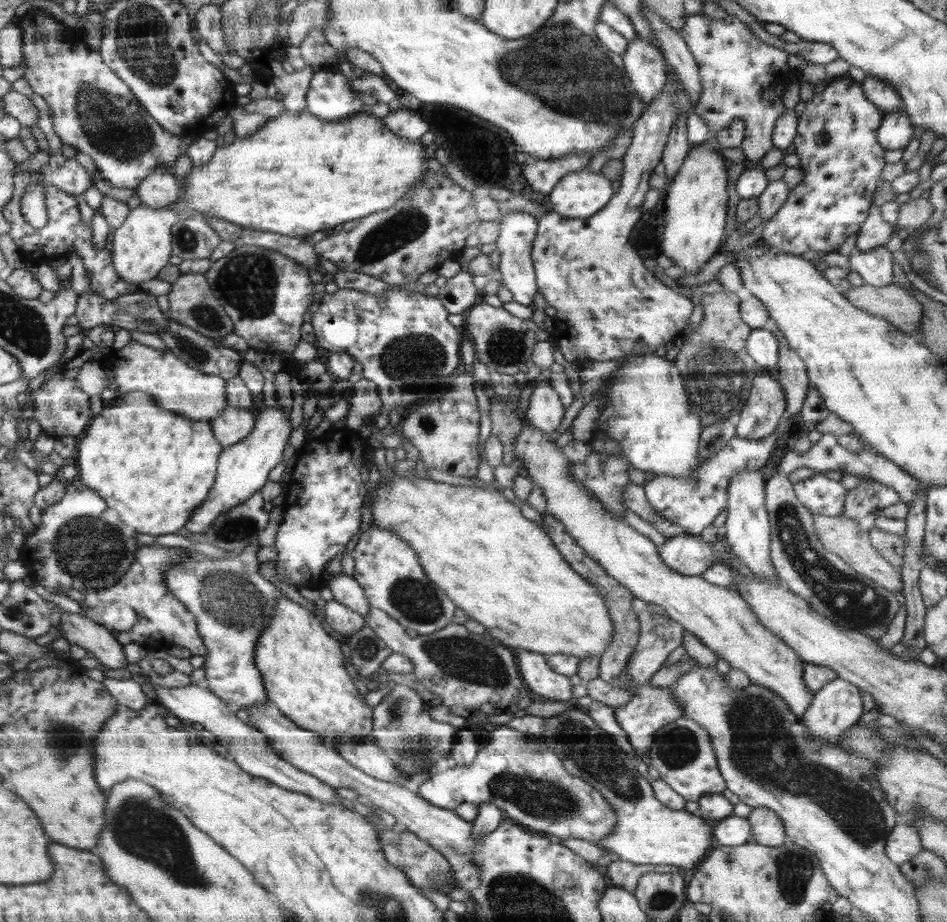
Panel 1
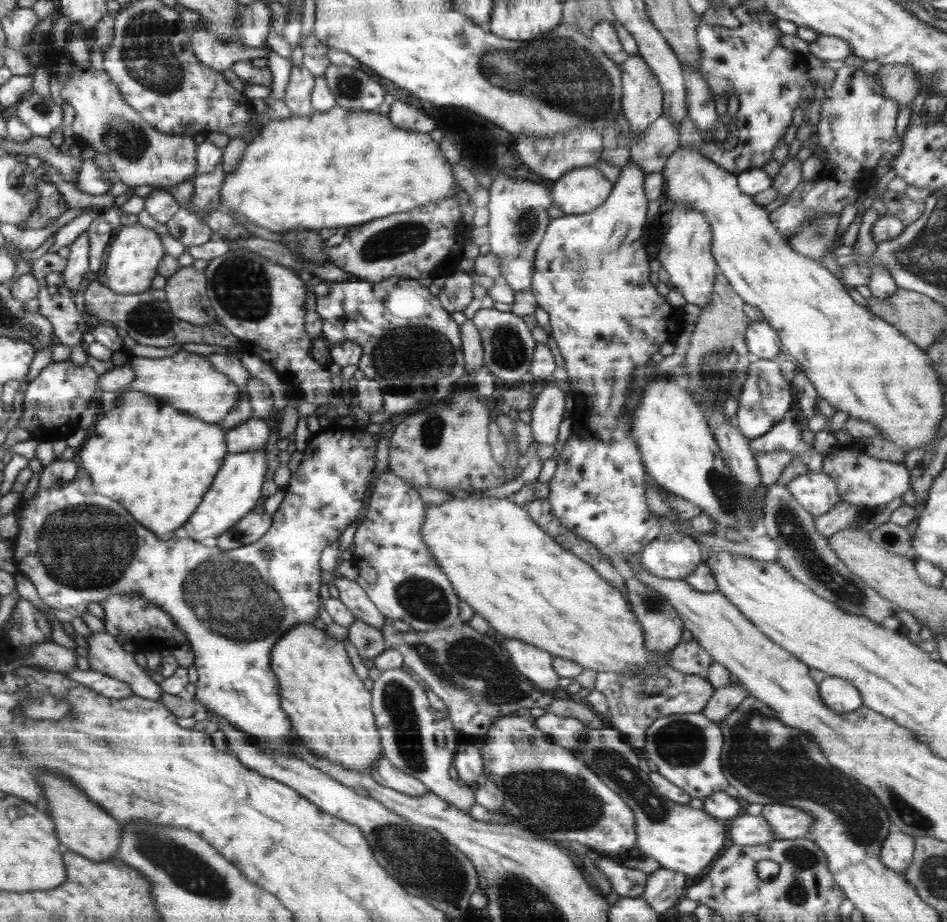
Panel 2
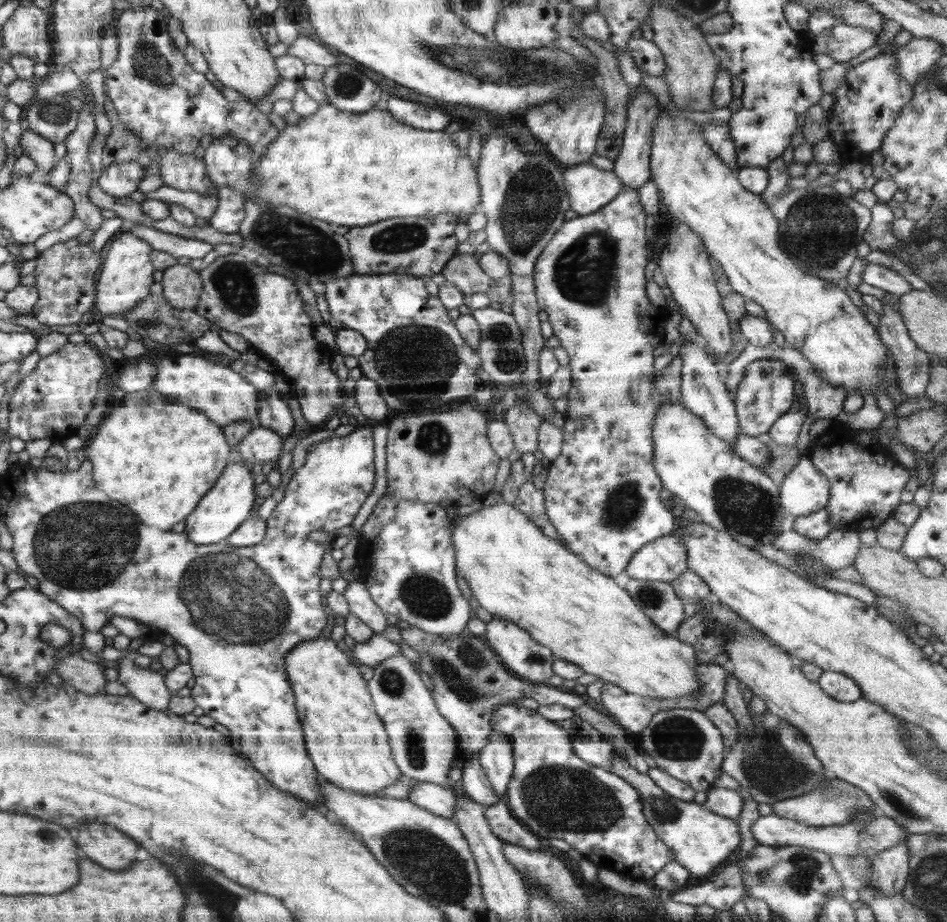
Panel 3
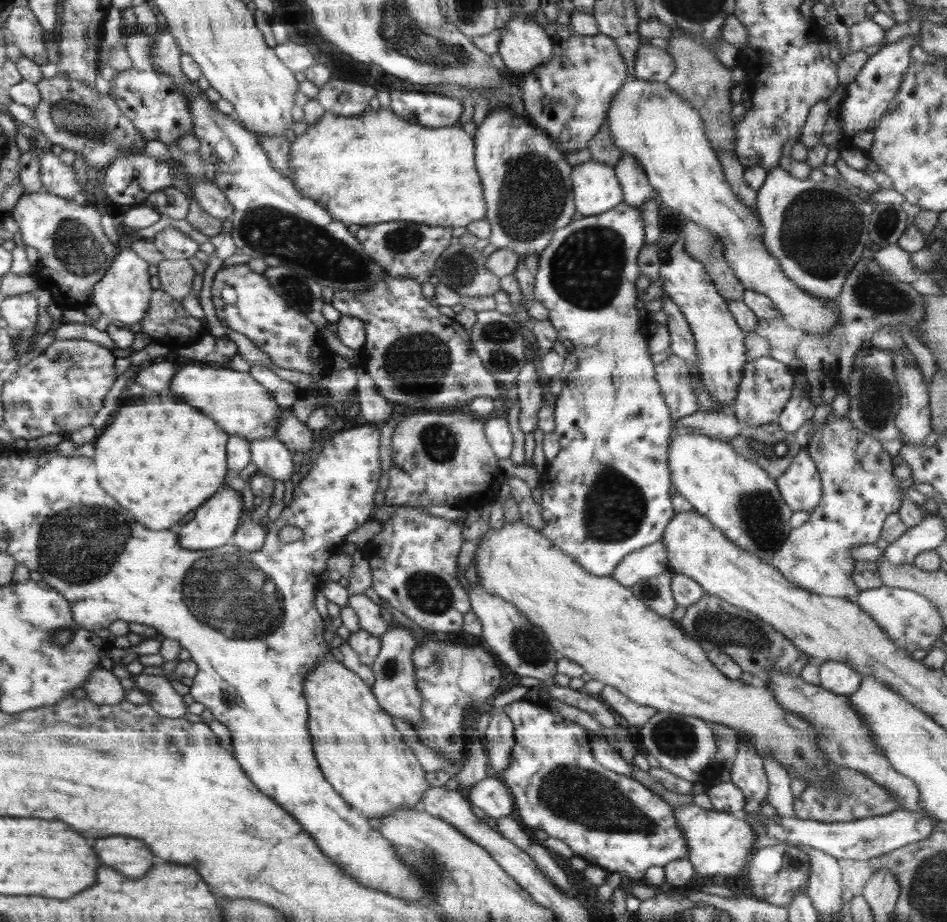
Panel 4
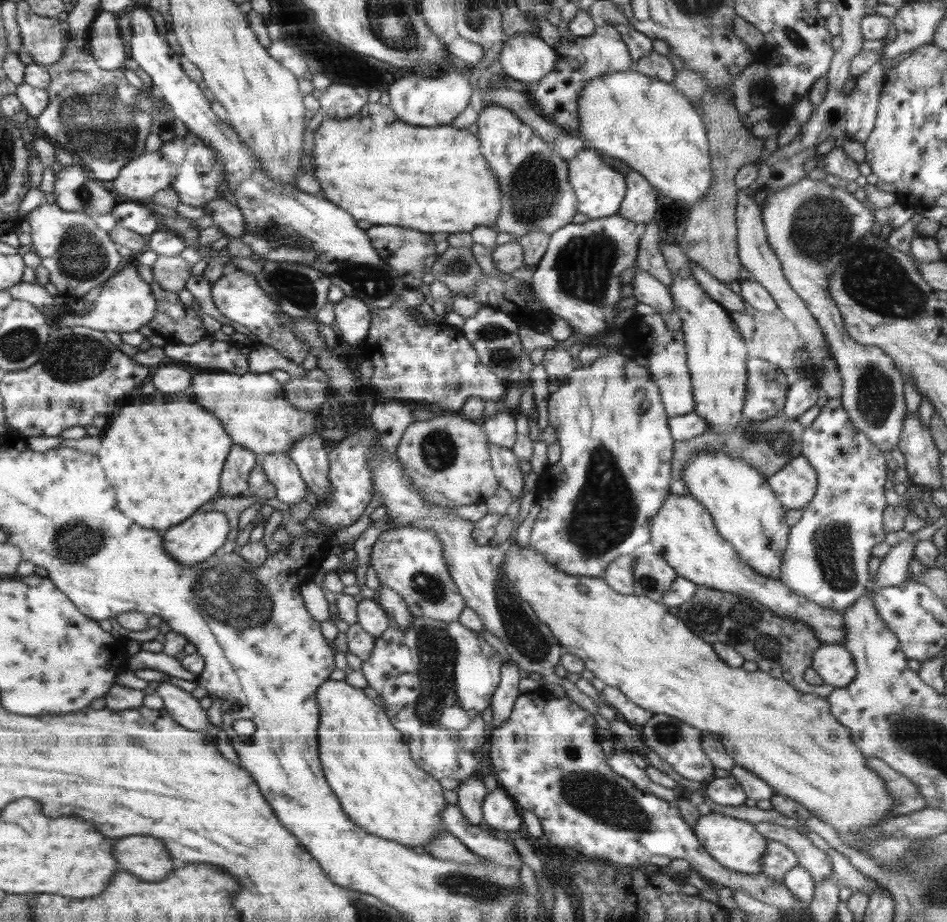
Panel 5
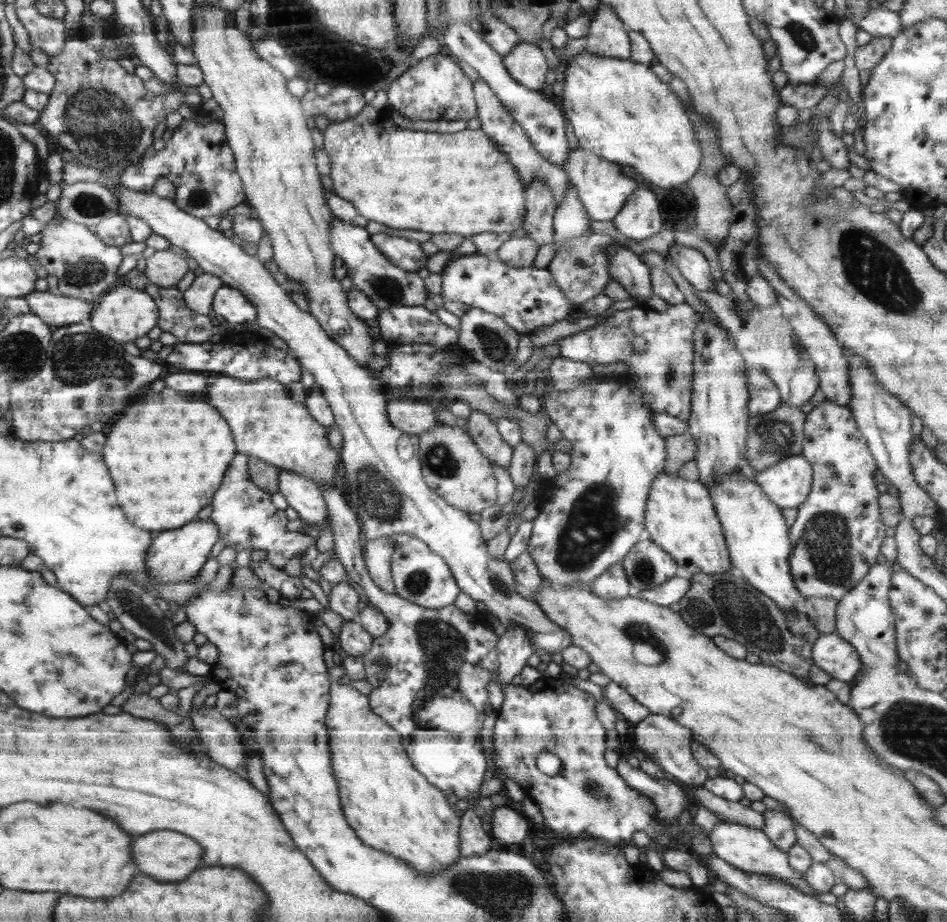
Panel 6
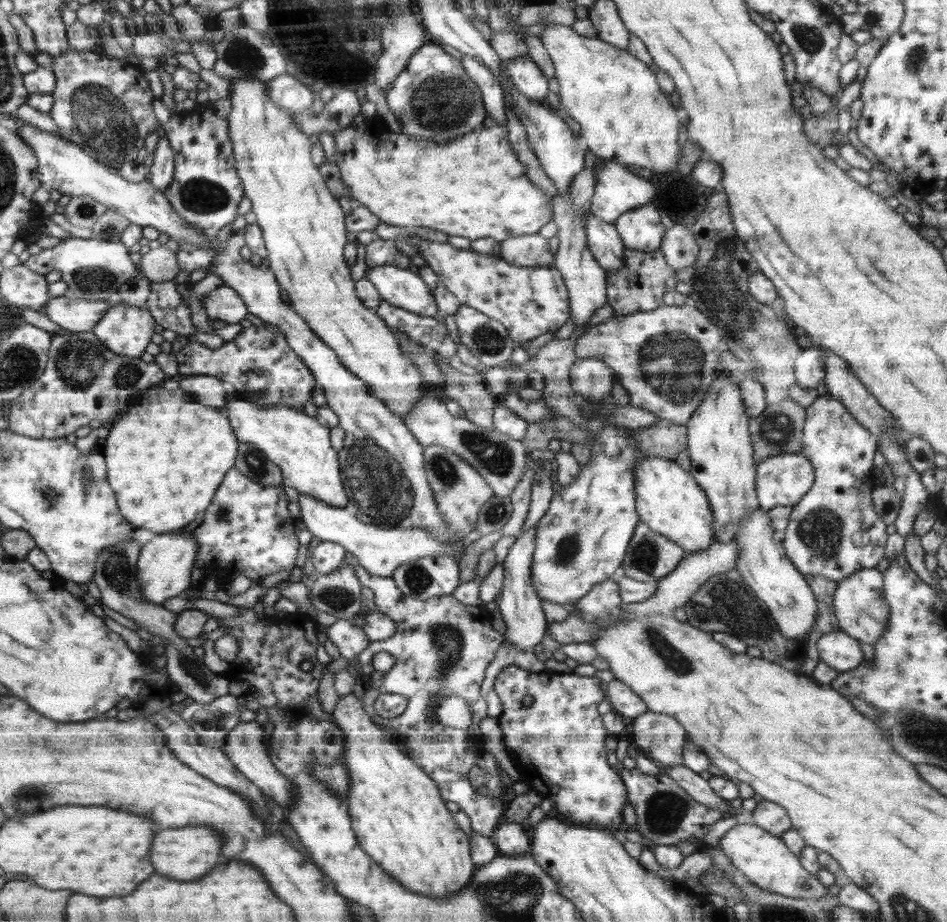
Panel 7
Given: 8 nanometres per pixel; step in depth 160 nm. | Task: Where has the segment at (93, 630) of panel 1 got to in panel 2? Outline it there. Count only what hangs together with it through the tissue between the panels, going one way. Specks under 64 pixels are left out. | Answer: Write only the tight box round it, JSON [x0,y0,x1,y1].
[86,630,163,700]

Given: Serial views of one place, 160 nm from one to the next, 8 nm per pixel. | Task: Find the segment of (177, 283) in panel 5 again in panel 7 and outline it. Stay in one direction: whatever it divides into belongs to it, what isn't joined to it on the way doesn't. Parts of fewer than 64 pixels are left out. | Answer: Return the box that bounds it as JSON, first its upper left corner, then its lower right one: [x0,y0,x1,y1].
[141,246,180,281]

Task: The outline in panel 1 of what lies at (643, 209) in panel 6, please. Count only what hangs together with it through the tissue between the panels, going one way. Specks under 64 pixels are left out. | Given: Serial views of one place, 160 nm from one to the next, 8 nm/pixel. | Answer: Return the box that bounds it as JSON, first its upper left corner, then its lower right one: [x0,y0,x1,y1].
[621,38,667,107]

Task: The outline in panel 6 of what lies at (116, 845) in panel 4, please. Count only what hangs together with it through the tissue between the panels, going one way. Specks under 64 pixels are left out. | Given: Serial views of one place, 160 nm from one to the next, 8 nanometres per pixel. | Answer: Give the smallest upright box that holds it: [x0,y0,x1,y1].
[134,830,202,880]

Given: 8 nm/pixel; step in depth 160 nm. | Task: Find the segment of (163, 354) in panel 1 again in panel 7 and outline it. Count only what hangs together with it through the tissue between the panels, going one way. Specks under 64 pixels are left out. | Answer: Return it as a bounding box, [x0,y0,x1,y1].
[224,390,349,508]

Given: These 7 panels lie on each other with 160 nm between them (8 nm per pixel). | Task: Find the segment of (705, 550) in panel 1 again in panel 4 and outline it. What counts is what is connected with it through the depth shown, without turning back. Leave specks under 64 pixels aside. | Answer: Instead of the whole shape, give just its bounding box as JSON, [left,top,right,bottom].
[611,539,670,587]

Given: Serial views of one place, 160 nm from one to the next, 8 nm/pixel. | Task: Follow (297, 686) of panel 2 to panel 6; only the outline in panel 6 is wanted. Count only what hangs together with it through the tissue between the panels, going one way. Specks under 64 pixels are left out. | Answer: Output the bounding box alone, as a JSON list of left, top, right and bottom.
[325,681,460,875]

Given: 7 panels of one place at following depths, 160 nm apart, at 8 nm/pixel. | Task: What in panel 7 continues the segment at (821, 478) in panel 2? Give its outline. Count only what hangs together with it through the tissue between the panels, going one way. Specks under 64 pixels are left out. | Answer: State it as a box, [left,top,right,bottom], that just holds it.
[755,453,814,510]

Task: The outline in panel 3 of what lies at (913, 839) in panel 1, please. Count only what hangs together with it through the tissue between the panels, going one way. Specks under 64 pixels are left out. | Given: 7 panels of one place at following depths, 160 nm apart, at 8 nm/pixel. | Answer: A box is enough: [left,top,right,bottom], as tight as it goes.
[872,842,910,897]

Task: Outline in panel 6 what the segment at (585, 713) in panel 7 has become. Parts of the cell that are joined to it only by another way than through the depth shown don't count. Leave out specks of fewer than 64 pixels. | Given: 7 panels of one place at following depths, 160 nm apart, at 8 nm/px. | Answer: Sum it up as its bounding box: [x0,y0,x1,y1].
[494,676,678,849]

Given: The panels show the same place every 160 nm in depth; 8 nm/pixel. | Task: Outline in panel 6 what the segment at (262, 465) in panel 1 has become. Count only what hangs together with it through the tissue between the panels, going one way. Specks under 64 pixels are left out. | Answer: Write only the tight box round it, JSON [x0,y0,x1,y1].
[145,519,219,584]

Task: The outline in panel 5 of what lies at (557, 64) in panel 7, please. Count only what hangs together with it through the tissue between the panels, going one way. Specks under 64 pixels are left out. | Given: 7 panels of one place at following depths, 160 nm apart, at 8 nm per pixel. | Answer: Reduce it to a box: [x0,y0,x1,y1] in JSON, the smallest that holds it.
[576,68,712,206]

